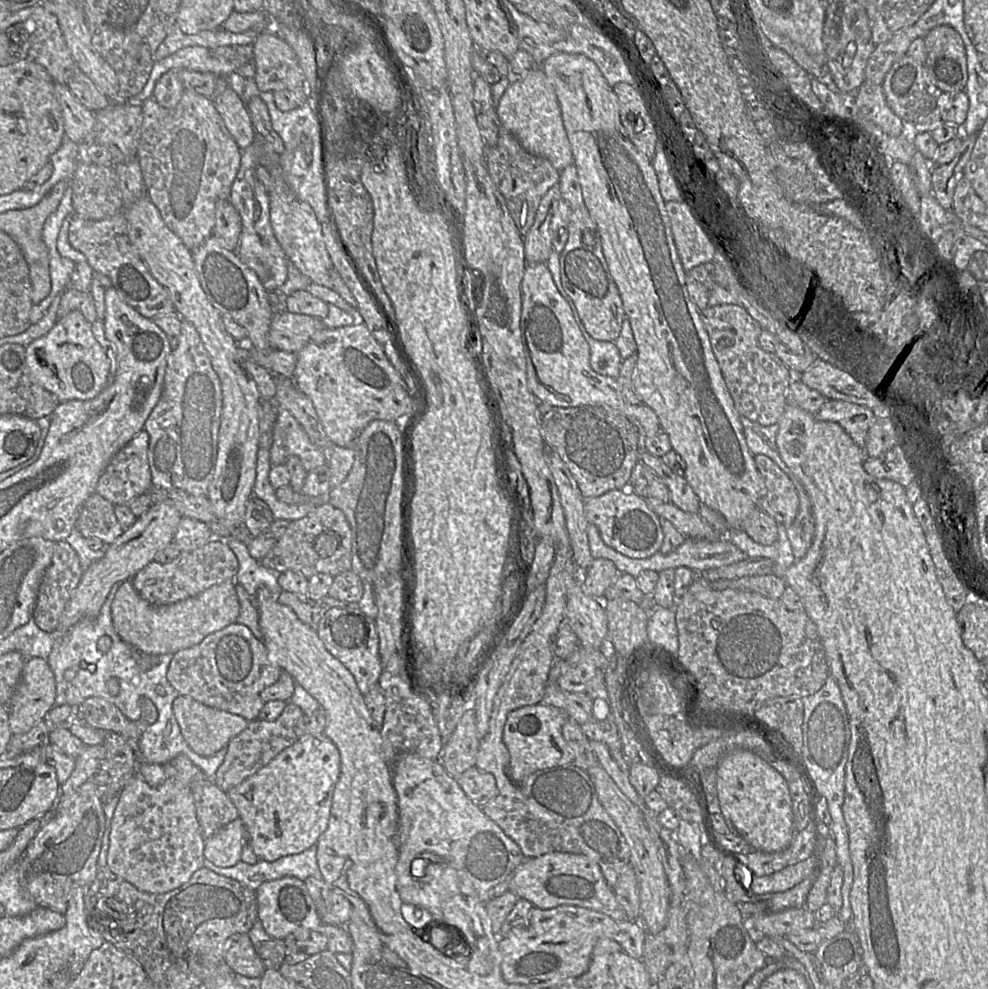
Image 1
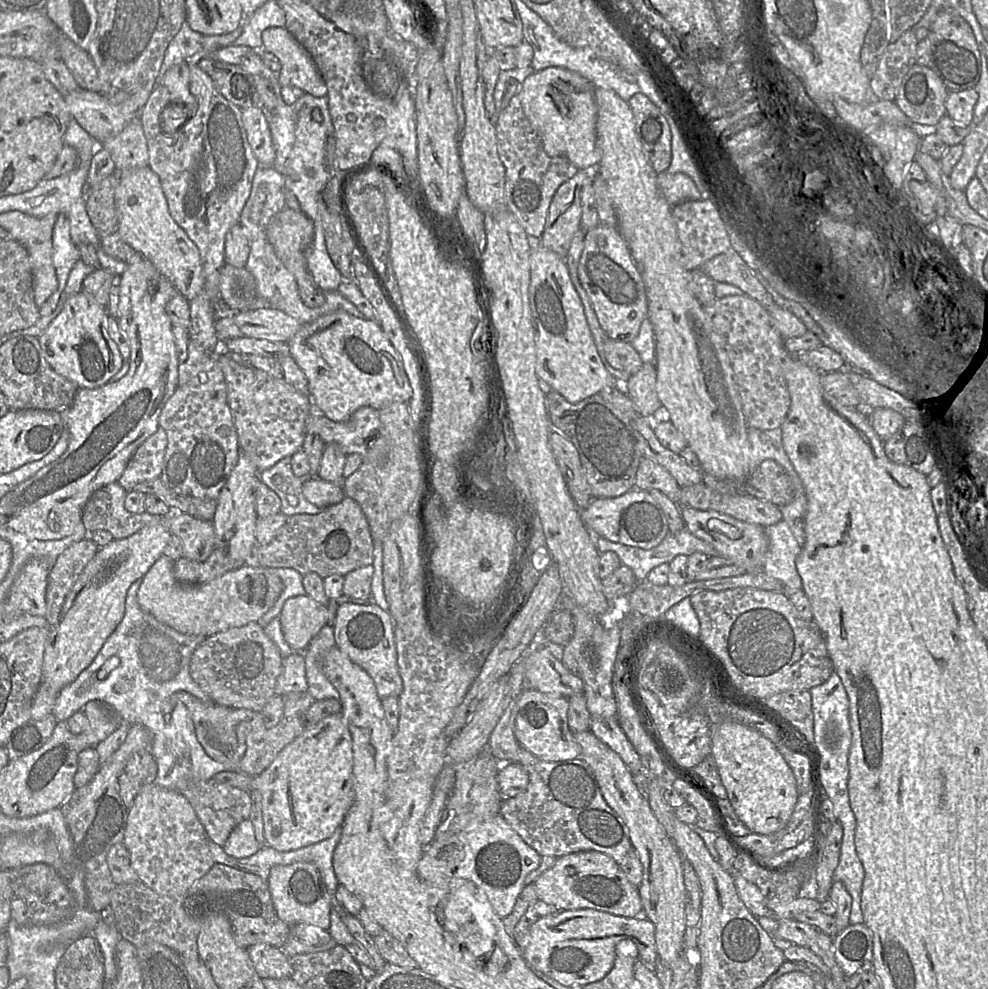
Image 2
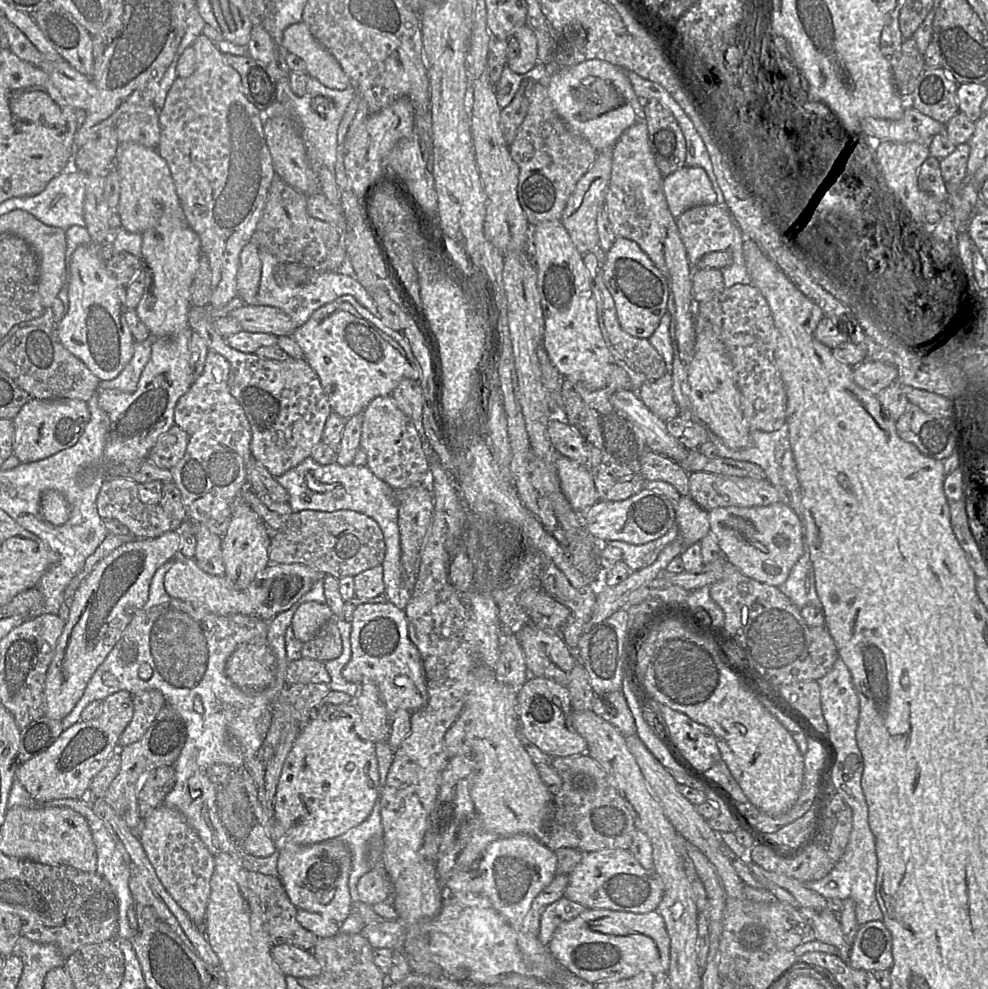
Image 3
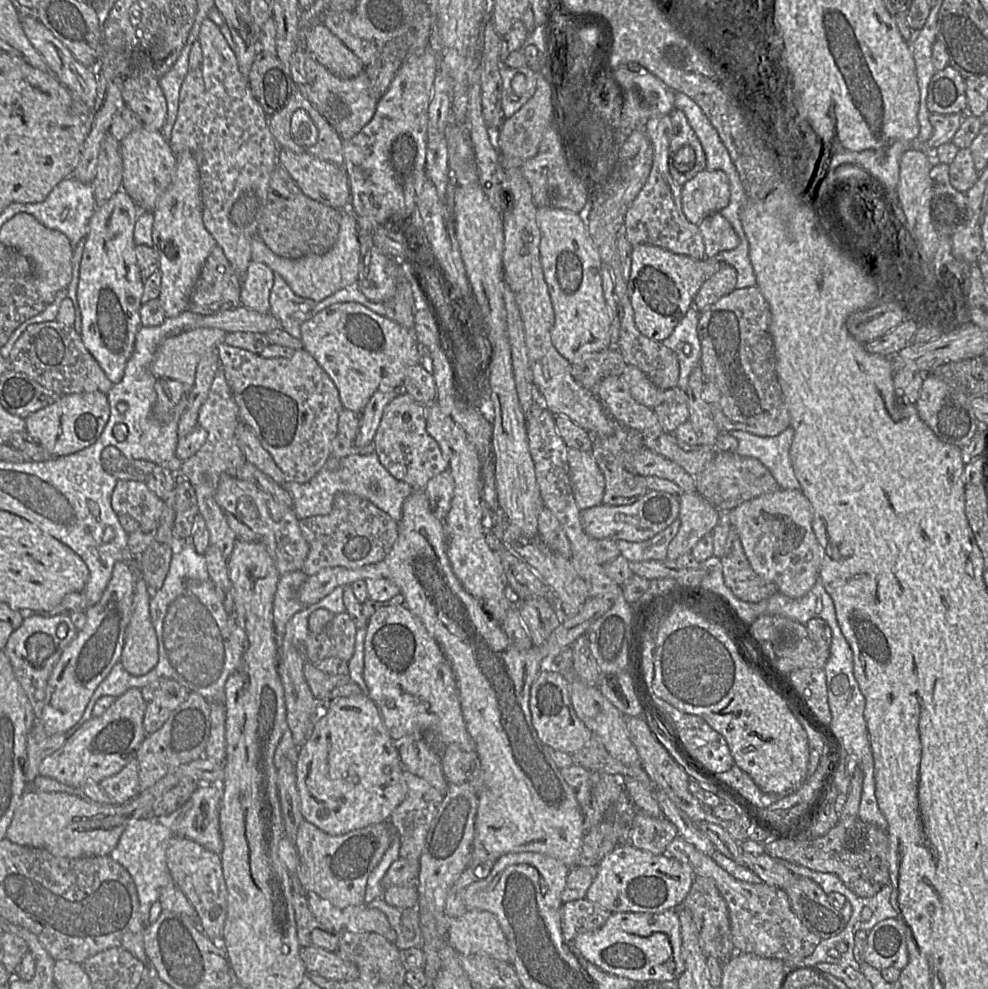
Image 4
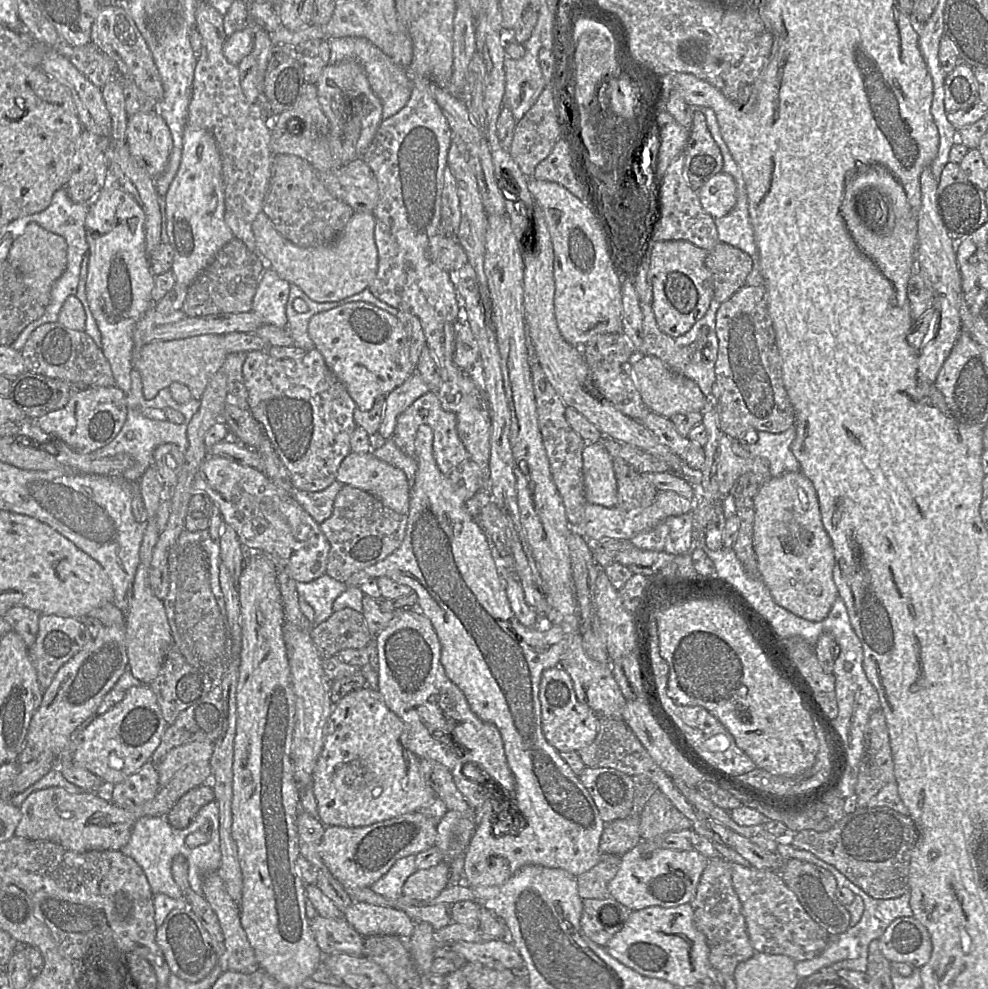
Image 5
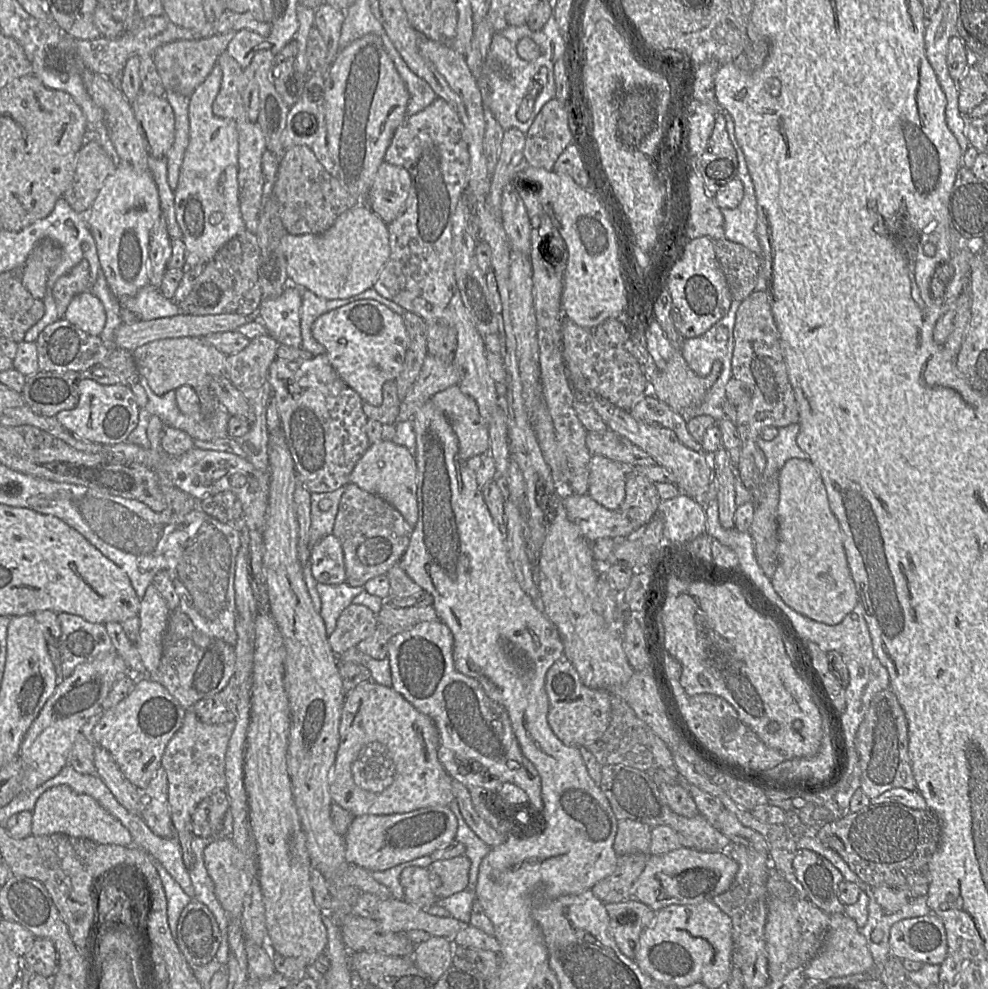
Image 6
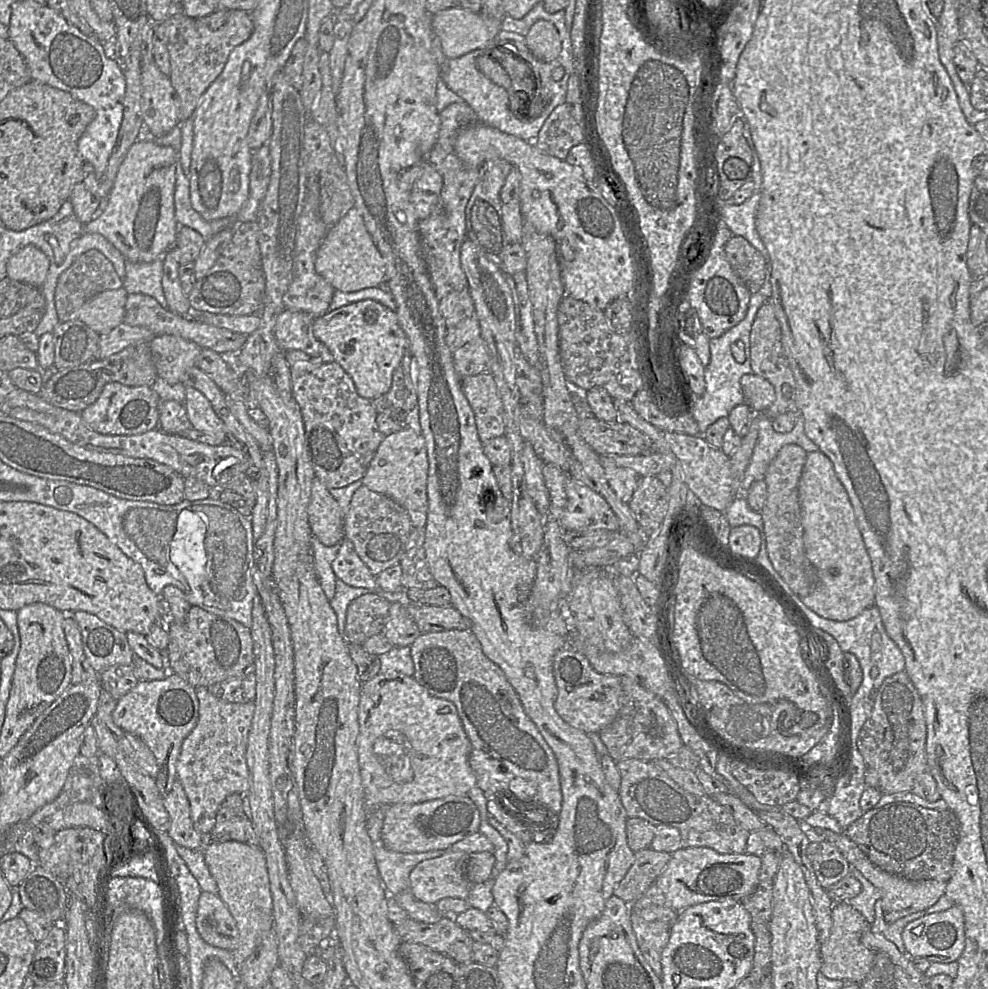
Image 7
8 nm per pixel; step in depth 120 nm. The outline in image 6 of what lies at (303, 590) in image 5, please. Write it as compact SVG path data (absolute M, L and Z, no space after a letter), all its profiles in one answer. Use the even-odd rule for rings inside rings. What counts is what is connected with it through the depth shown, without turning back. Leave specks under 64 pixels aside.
M317 583L316 589L321 599L321 609L319 613L324 620L328 635L335 630L342 611L351 604L357 595L365 591L363 586L354 587L346 583Z

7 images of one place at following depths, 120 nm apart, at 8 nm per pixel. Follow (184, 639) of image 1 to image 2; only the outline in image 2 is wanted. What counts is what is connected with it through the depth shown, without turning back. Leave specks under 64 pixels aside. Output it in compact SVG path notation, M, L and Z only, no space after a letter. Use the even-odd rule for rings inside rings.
M161 556L146 572L146 574L141 578L141 583L137 592L137 601L141 609L151 615L153 615L158 621L164 623L165 625L175 629L176 631L185 634L185 635L191 635L191 636L198 636L203 637L203 639L206 639L210 636L213 636L217 633L223 632L229 628L233 627L240 627L244 626L249 622L257 622L259 623L259 620L263 615L265 615L271 606L275 604L279 596L281 595L284 587L285 582L283 581L283 578L279 575L276 575L276 571L279 569L286 569L289 571L290 568L270 568L270 567L263 567L260 566L258 563L255 563L254 565L243 565L235 570L228 571L224 573L223 575L200 585L187 585L187 584L181 584L179 583L173 574L173 566L174 566L174 560L171 560L170 558L166 556Z

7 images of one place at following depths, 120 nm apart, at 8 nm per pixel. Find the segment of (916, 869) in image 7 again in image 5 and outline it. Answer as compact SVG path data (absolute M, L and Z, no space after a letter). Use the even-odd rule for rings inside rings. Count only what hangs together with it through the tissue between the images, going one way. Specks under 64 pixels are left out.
M874 806L874 807L857 807L855 811L849 814L845 814L841 820L839 820L833 827L824 832L817 832L814 830L802 830L795 833L793 839L791 840L791 845L797 849L805 850L811 852L817 858L823 860L824 862L834 866L839 870L844 876L846 876L852 883L861 888L869 896L875 899L893 899L909 892L908 875L909 875L909 864L912 851L916 845L918 839L918 832L913 819L909 814L901 814L893 808L888 806Z

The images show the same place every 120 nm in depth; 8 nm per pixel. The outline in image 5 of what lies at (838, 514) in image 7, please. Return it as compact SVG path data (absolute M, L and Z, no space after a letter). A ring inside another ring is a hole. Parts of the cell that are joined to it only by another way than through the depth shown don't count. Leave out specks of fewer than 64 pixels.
M801 471L772 477L761 486L755 497L754 506L753 547L760 577L773 600L798 617L812 622L822 621L829 614L839 595L833 580L834 550L822 523L813 483Z

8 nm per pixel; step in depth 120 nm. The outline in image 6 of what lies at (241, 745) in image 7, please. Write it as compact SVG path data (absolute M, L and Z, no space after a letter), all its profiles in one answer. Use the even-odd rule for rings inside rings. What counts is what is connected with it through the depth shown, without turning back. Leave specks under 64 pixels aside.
M188 710L182 727L167 744L161 767L167 774L168 804L177 839L182 850L183 862L188 870L194 865L191 842L195 835L192 831L192 814L197 805L216 790L225 790L225 755L235 721L224 724L201 722L192 710Z

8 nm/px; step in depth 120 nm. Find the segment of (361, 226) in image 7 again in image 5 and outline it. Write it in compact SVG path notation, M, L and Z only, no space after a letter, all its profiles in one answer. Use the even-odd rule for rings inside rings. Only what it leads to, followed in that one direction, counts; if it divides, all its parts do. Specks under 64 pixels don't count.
M263 211L252 223L255 250L267 265L319 303L337 302L368 288L378 267L374 229L375 218L371 212L354 212L341 233L330 244L300 247L283 237Z

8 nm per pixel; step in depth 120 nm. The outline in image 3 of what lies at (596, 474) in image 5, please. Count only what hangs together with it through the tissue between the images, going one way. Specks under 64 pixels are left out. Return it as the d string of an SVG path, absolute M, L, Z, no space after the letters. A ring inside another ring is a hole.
M557 453L555 460L560 487L578 514L598 502L594 478L587 465L579 464Z

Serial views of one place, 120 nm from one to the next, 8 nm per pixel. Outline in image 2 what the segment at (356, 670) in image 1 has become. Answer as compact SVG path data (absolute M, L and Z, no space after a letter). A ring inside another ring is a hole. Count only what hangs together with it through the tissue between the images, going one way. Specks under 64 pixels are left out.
M342 595L341 597L330 600L328 602L328 604L326 605L327 615L328 615L328 624L327 625L331 625L333 628L335 645L343 654L345 654L350 659L350 661L352 661L356 665L360 666L362 669L364 669L369 674L369 676L373 679L373 681L375 683L377 693L381 699L387 697L387 696L397 696L398 697L402 691L402 680L399 675L399 670L398 670L398 666L397 666L397 650L396 650L396 644L395 644L395 623L394 623L391 615L389 614L389 612L386 610L383 610L378 605L376 605L376 604L364 605L364 604L353 603L353 601L356 601L356 600L363 600L363 598L356 599L356 598Z

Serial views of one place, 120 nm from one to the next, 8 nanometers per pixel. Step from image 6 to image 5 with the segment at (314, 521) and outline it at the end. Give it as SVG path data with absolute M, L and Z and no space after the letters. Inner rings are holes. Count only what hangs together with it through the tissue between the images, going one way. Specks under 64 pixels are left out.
M335 481L319 492L295 489L292 497L304 511L320 524L331 517L336 496L343 486L344 484Z

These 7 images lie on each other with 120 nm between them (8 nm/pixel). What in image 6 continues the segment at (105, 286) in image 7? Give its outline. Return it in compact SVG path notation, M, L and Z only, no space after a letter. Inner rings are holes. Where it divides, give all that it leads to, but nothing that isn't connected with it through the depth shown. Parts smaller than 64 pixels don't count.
M85 260L57 280L53 288L53 298L60 319L63 318L70 301L78 294L90 292L94 282L90 264Z

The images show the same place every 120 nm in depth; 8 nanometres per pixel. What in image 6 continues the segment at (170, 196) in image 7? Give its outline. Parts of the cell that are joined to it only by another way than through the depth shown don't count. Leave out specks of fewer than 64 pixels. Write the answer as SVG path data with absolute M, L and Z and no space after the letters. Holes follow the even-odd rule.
M119 162L86 215L87 225L96 243L101 273L121 306L124 298L134 296L150 283L150 233L161 213L158 189L151 172Z

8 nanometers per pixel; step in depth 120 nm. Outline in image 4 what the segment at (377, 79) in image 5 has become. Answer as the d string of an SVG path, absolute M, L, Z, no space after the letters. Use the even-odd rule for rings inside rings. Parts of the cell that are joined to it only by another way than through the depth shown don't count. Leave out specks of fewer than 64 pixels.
M304 55L306 83L297 85L298 90L328 121L340 138L346 142L353 138L373 117L379 100L370 94L369 79L364 72L344 79L331 74L311 55Z

